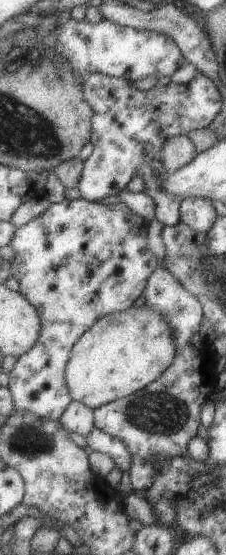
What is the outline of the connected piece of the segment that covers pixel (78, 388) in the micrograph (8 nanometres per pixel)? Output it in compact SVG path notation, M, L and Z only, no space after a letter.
M131 306L121 312L113 312L98 318L73 343L69 358L65 363L64 380L72 401L83 403L91 409L123 398L144 386L149 386L168 366L171 366L176 353L175 340L165 318L147 306Z

